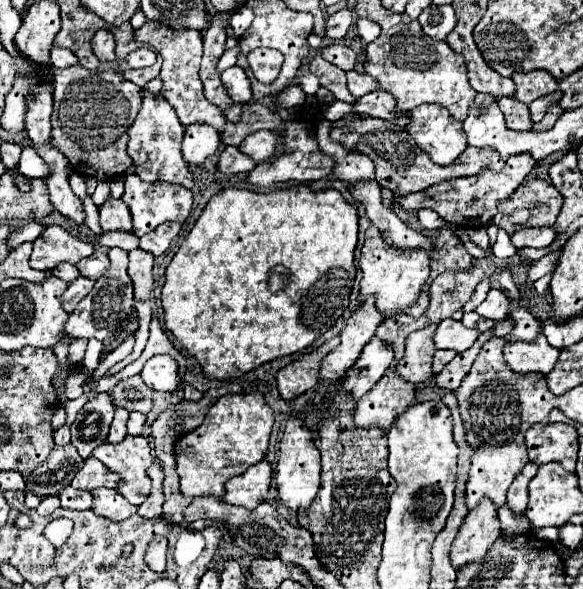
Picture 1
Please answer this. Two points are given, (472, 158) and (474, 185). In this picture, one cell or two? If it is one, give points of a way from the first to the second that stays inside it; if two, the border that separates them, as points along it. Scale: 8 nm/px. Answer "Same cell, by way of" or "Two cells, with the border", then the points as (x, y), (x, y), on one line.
Two cells, with the border (420, 192), (429, 188), (429, 186), (439, 184), (439, 182), (476, 176), (485, 170), (501, 171), (504, 168), (505, 161)

